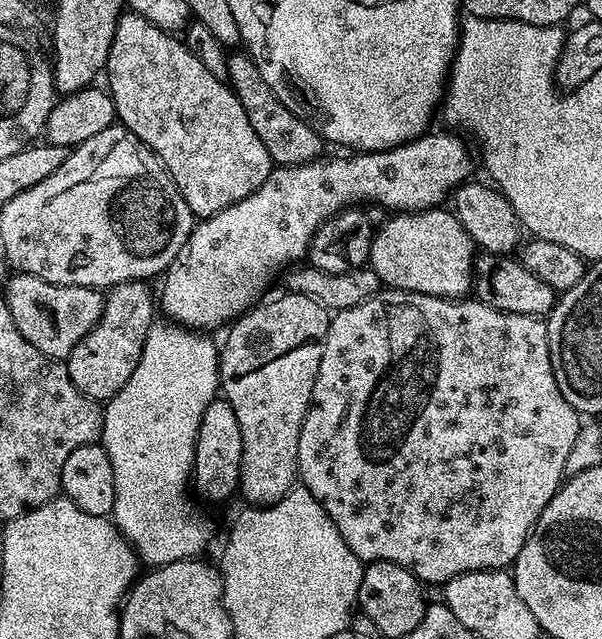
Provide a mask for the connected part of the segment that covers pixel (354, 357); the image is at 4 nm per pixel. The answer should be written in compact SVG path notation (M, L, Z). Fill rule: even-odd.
M385 288L374 298L363 300L363 304L355 304L355 308L336 311L329 319L323 360L319 360L309 411L299 432L300 485L309 490L327 516L331 516L345 546L351 548L362 563L390 562L405 566L422 584L444 584L463 573L512 567L543 508L547 508L561 487L566 477L567 456L583 425L582 415L563 400L563 392L559 392L553 375L548 325L536 314L503 312L479 300L469 301Z

